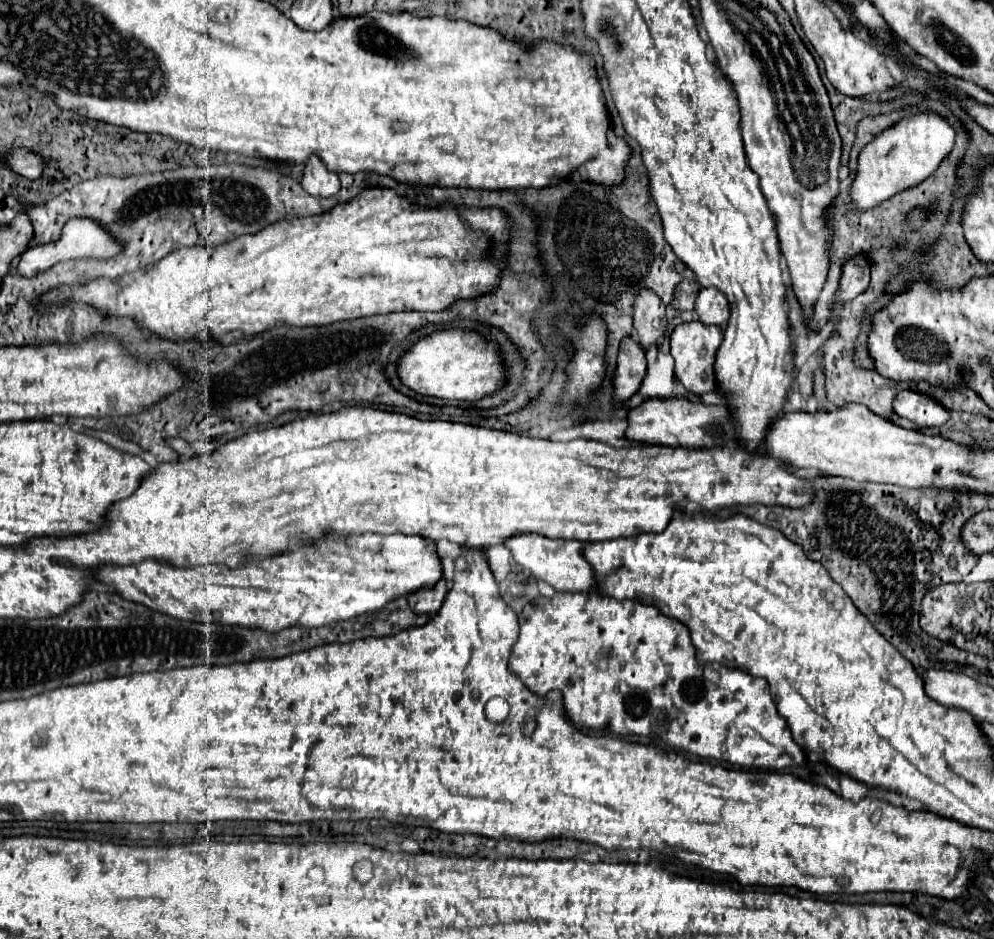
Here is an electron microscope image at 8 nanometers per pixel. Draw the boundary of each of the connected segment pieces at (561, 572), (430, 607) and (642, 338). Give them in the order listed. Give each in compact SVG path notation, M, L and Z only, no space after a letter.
M521 534L505 542L517 564L527 568L537 580L551 584L555 590L563 592L591 592L597 586L591 564L583 556L583 544L577 540L551 540L539 534Z
M441 578L441 582L437 586L423 586L417 592L407 596L409 606L413 608L413 612L417 614L437 614L437 610L441 608L445 594L447 594L447 580Z
M641 292L633 312L633 328L641 348L647 350L649 346L659 346L659 340L667 334L667 326L665 304L659 296L655 292Z

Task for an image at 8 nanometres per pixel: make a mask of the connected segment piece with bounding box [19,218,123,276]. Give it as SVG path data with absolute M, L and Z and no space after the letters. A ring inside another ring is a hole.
M71 218L65 222L63 230L61 230L61 238L47 242L47 244L37 244L25 250L21 262L19 262L19 274L21 276L35 276L59 262L65 260L81 260L81 258L97 258L97 260L105 260L105 258L113 258L121 254L121 240L111 234L107 228L103 228L101 222L93 220L93 218Z

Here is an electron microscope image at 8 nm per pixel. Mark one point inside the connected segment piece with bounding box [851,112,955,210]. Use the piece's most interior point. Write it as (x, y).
(901, 157)

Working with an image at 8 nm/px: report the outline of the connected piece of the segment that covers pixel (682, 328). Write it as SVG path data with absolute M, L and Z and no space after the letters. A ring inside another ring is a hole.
M687 322L679 324L671 334L671 356L675 360L675 378L685 386L687 392L693 392L697 396L717 390L715 378L713 378L713 360L715 352L723 340L723 332L717 326L705 326L701 322Z

